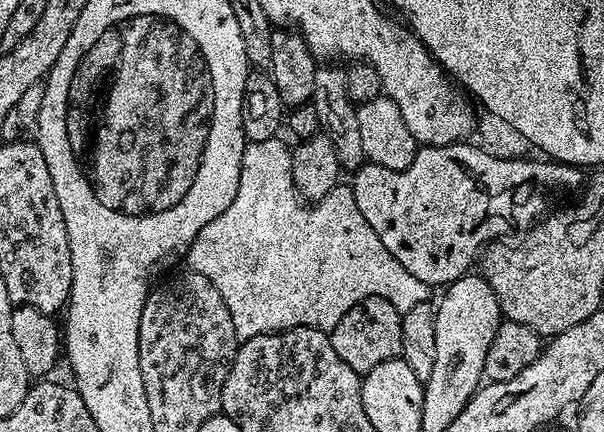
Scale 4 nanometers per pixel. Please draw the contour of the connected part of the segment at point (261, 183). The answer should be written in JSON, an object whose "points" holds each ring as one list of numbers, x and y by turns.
{"points":[[273,137,251,141,244,148,240,166,240,184,232,196,230,205,214,221,210,221,198,233,198,237,186,248,187,266,198,272,226,301,230,309,230,321,234,321,237,340,243,341,269,331,288,331,292,327,318,327,332,332,334,325,354,305,367,295,382,297,401,313,414,309,414,305,429,302,430,288,418,281,414,273,406,273,402,265,382,245,378,233,362,217,352,197,352,188,337,185,313,211,307,211,296,193,292,180,292,153,289,144,279,143]]}

